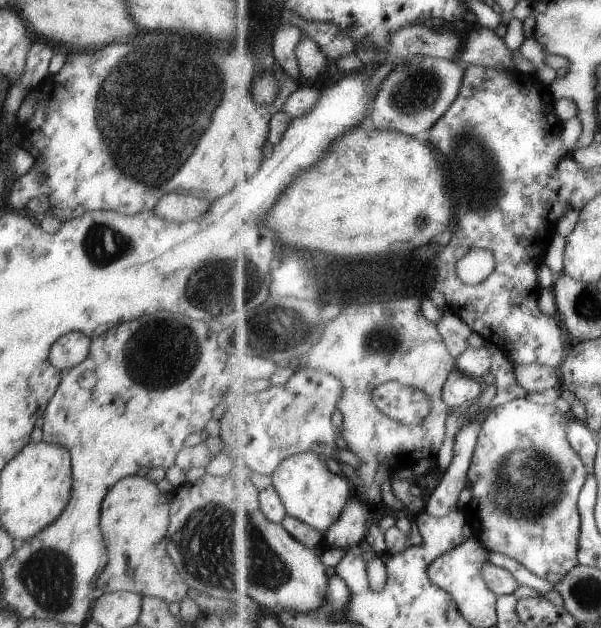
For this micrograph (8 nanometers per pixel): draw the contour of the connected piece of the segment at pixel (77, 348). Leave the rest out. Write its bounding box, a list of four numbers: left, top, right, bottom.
[49,331,91,371]

